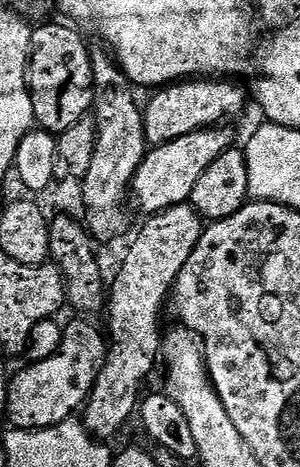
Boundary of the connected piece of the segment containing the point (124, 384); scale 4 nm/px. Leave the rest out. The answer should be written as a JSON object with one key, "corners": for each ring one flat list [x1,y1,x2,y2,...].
{"corners":[[190,204,171,206,151,215,147,221,129,244,116,270,116,279,113,282,111,279,110,293,106,298,106,361,82,407,82,425,96,440,114,437,123,428,124,421,137,413,138,398,135,394,151,376,156,362,158,366,162,354,160,309,169,301,176,277,182,272,186,260,190,260,206,229,201,215]]}

